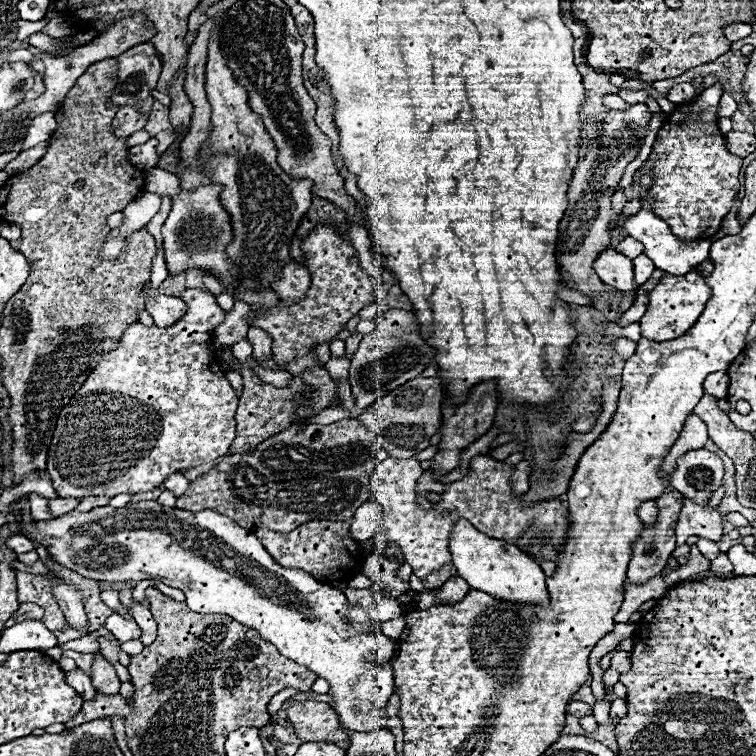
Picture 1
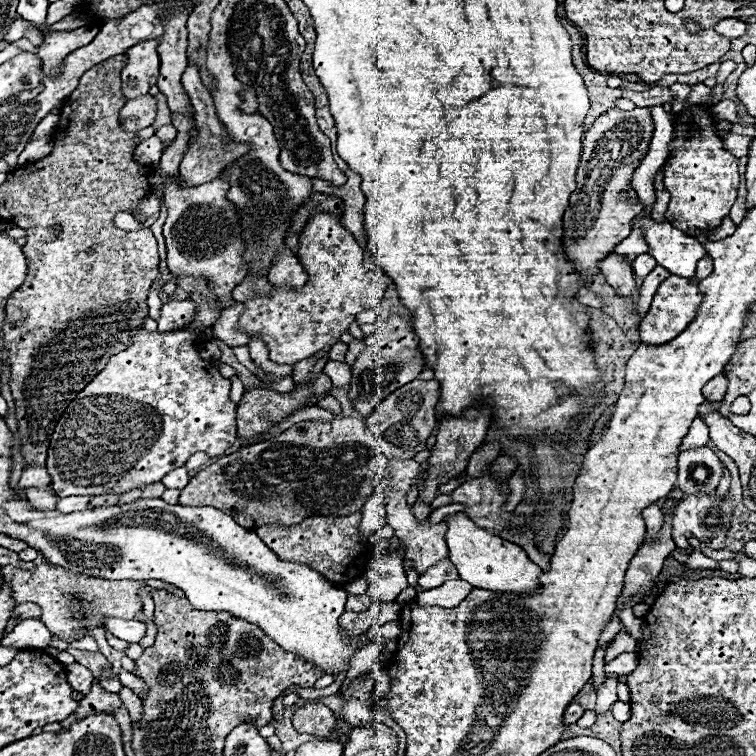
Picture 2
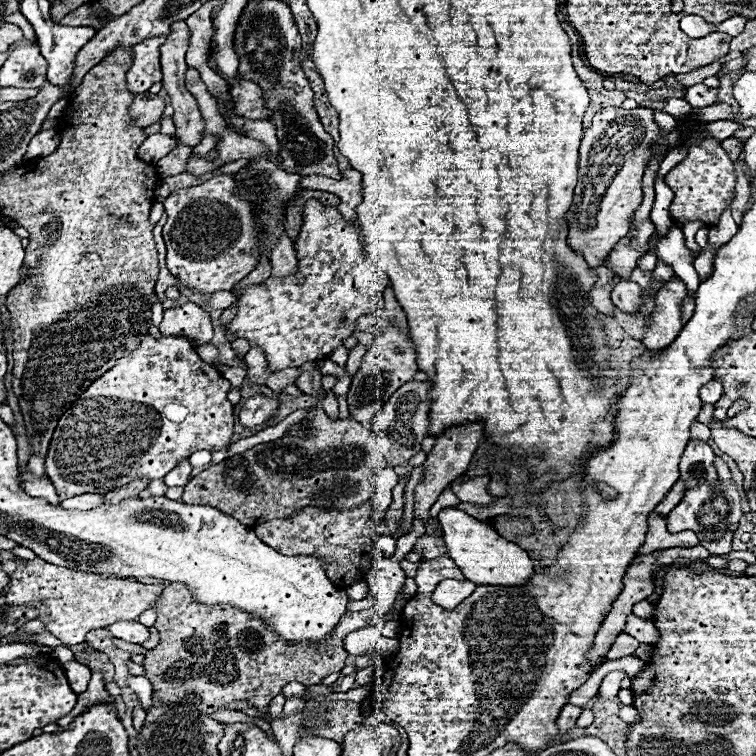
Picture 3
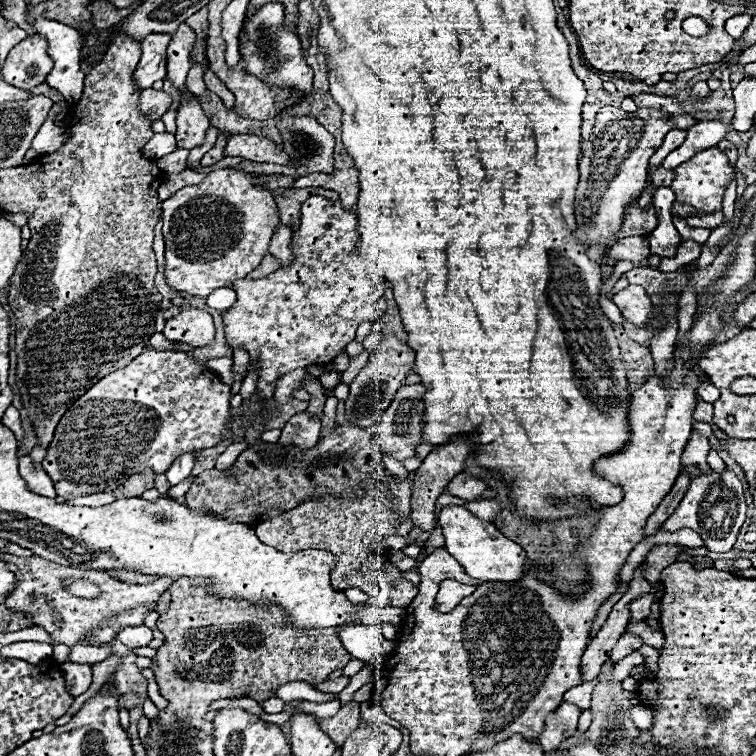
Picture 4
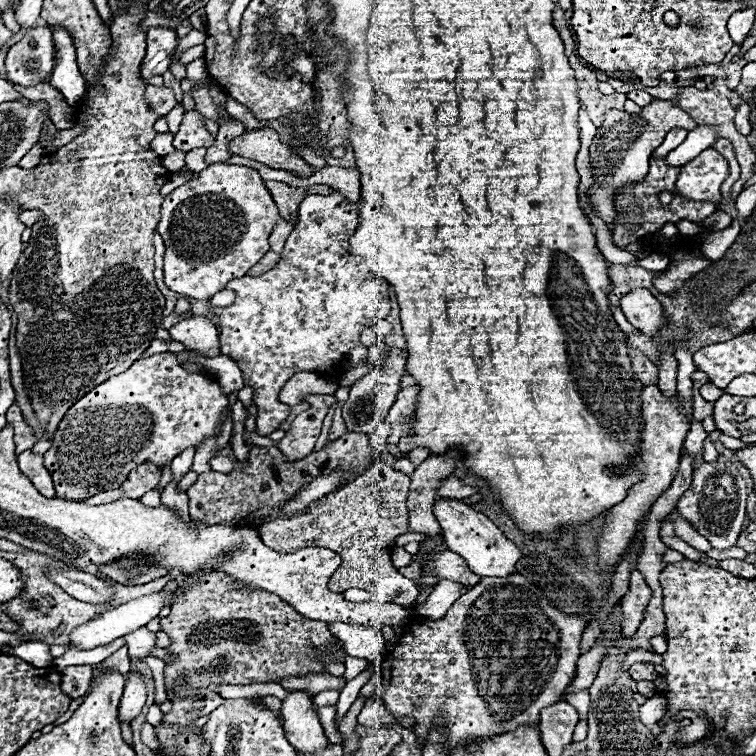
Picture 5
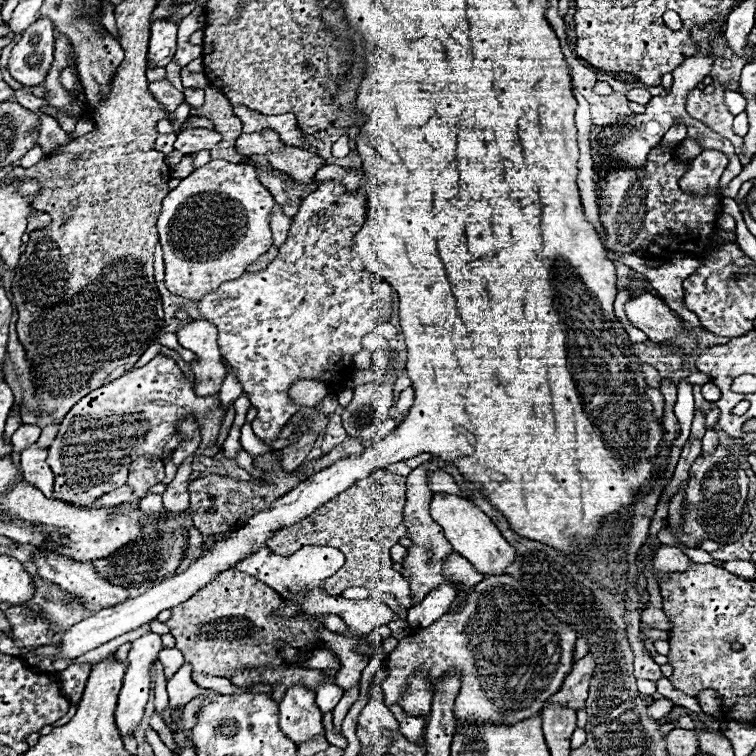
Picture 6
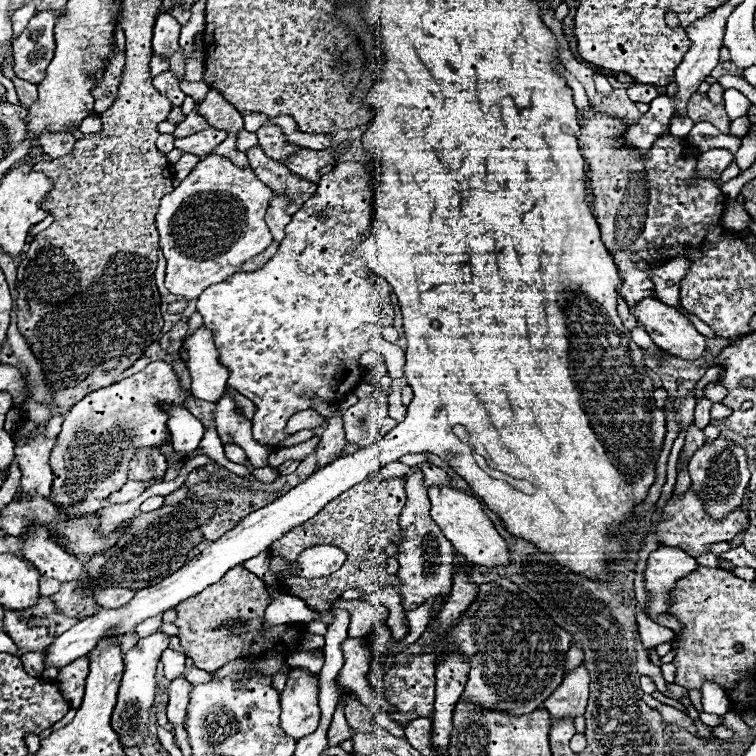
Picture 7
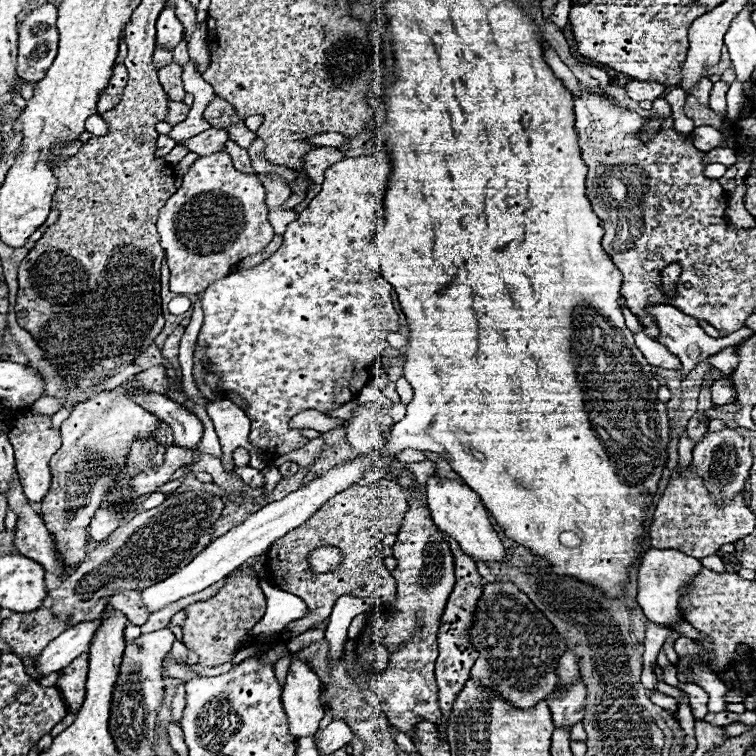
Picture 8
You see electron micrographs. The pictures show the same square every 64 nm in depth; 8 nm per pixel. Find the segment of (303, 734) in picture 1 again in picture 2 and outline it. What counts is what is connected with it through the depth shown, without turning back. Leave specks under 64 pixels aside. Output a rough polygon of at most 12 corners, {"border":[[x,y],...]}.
{"border":[[300,704],[292,724],[300,734],[326,738],[336,716],[322,704]]}

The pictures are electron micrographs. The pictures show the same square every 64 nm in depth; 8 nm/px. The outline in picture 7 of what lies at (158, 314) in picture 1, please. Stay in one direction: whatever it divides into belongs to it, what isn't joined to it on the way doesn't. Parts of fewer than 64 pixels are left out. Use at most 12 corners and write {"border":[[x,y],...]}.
{"border":[[210,328],[182,342],[190,352],[192,396],[216,402],[228,370],[218,360]]}

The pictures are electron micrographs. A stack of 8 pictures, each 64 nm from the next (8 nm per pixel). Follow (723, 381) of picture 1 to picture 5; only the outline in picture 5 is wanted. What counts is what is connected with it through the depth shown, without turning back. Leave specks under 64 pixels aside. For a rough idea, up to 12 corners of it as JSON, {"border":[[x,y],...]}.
{"border":[[714,384],[700,386],[700,394],[708,402],[716,402],[724,392]]}

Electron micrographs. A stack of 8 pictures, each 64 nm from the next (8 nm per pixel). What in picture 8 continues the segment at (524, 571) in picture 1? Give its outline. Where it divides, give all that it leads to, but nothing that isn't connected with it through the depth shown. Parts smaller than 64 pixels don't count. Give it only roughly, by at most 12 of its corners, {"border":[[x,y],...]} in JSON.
{"border":[[430,478],[434,524],[478,562],[506,560],[480,496]]}

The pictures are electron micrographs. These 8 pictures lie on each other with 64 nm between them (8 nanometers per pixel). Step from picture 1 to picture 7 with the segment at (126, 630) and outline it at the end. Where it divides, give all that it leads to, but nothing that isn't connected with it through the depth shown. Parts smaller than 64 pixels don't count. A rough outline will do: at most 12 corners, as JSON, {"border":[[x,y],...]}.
{"border":[[162,632],[124,654],[112,728],[124,748],[140,746],[156,696]]}

